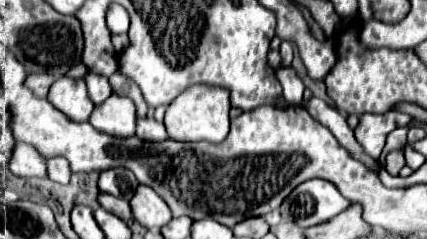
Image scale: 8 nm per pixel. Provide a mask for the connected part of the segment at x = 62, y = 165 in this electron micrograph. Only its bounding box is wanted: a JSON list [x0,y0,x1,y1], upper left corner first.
[48,157,72,185]

